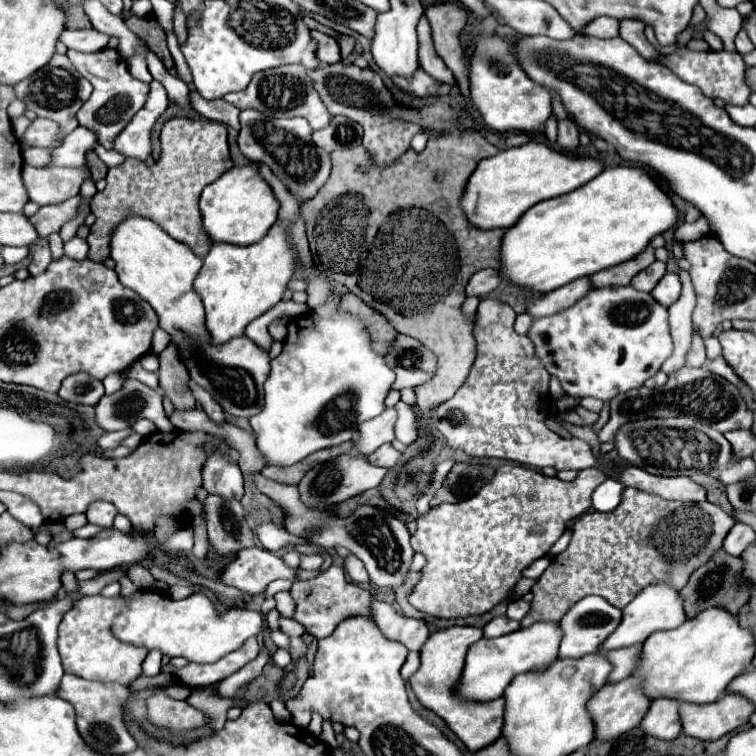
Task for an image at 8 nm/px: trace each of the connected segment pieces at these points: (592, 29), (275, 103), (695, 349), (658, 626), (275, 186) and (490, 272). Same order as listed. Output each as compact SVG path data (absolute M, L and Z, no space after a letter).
M600 16L596 20L592 20L582 34L588 36L596 36L596 38L614 38L618 36L618 20L616 18L608 18L608 16Z
M300 64L262 70L262 72L254 74L254 78L252 78L252 82L248 84L246 90L226 94L224 100L238 106L240 110L254 108L254 110L258 110L258 112L262 112L266 116L272 116L272 118L296 118L296 116L302 116L302 118L306 118L310 122L312 130L320 130L320 128L328 126L328 122L330 122L330 114L328 114L326 106L318 98L316 90L312 86L312 80L306 76L306 68L300 66Z
M696 334L694 336L694 344L690 348L690 354L686 354L686 366L690 368L700 368L706 360L706 352L704 352L704 342L702 338Z
M666 584L646 586L646 590L642 590L622 610L622 622L620 622L618 630L614 630L614 634L610 634L610 638L606 638L606 642L602 642L602 646L598 648L598 652L600 654L606 654L606 652L616 650L616 648L628 648L628 646L634 646L634 644L642 644L650 634L654 634L658 630L678 628L684 620L686 620L686 616L684 616L682 598L680 598L678 590L674 590L674 588L666 586Z
M259 163L259 170L262 177L272 188L276 199L280 204L278 218L287 222L292 222L299 213L299 204L295 201L294 196L290 194L286 186L271 172L270 168L265 164Z
M486 268L486 270L480 270L480 272L476 272L472 278L470 278L470 282L468 282L468 286L466 286L466 294L468 296L478 296L478 298L482 298L482 296L488 296L492 290L496 290L498 286L500 286L500 274L498 274L498 270L494 270L494 268Z

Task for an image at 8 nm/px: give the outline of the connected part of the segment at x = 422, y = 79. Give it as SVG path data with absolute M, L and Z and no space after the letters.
M422 68L416 70L416 74L412 78L394 78L396 82L402 82L402 92L410 94L410 96L436 96L436 94L448 94L450 86L436 82L434 78L430 78Z

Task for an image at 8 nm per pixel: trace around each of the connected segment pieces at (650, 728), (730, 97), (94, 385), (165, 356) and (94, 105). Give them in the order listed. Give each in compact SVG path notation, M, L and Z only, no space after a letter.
M668 698L652 700L650 710L646 712L646 718L642 718L640 726L652 738L674 740L682 730L680 720L678 720L678 702L668 700Z
M678 48L674 54L668 54L664 58L664 64L684 82L694 84L702 90L704 96L708 98L720 98L726 104L736 104L736 106L744 106L748 104L748 96L752 94L752 90L744 84L744 70L746 64L742 60L742 56L738 52L730 54L730 52L690 52L686 48Z
M76 372L76 374L70 374L62 382L62 388L60 388L58 396L66 402L94 406L104 396L104 386L102 386L100 380L92 378L90 374Z
M170 342L168 348L164 352L160 352L158 358L160 358L160 370L158 370L160 386L162 386L164 394L172 400L174 408L178 408L178 410L180 408L194 408L196 400L194 400L194 394L188 386L190 374L180 360L178 346L174 346L174 342Z
M104 48L104 50L94 52L94 54L80 54L80 52L70 50L68 58L74 64L74 68L84 78L88 78L90 84L94 86L92 96L78 110L76 118L84 128L92 130L98 136L98 142L106 150L112 150L114 148L114 138L126 128L130 118L134 118L134 114L146 104L146 94L150 92L150 86L146 82L140 82L140 80L130 76L124 58L116 50Z

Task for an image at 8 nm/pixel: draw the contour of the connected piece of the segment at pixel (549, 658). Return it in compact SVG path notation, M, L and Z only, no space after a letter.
M536 622L530 628L520 628L518 632L500 636L500 638L482 638L468 648L466 664L462 670L462 682L454 686L458 698L470 698L470 702L490 702L500 698L504 688L512 682L514 676L524 672L546 670L554 662L560 644L560 630L554 622Z

